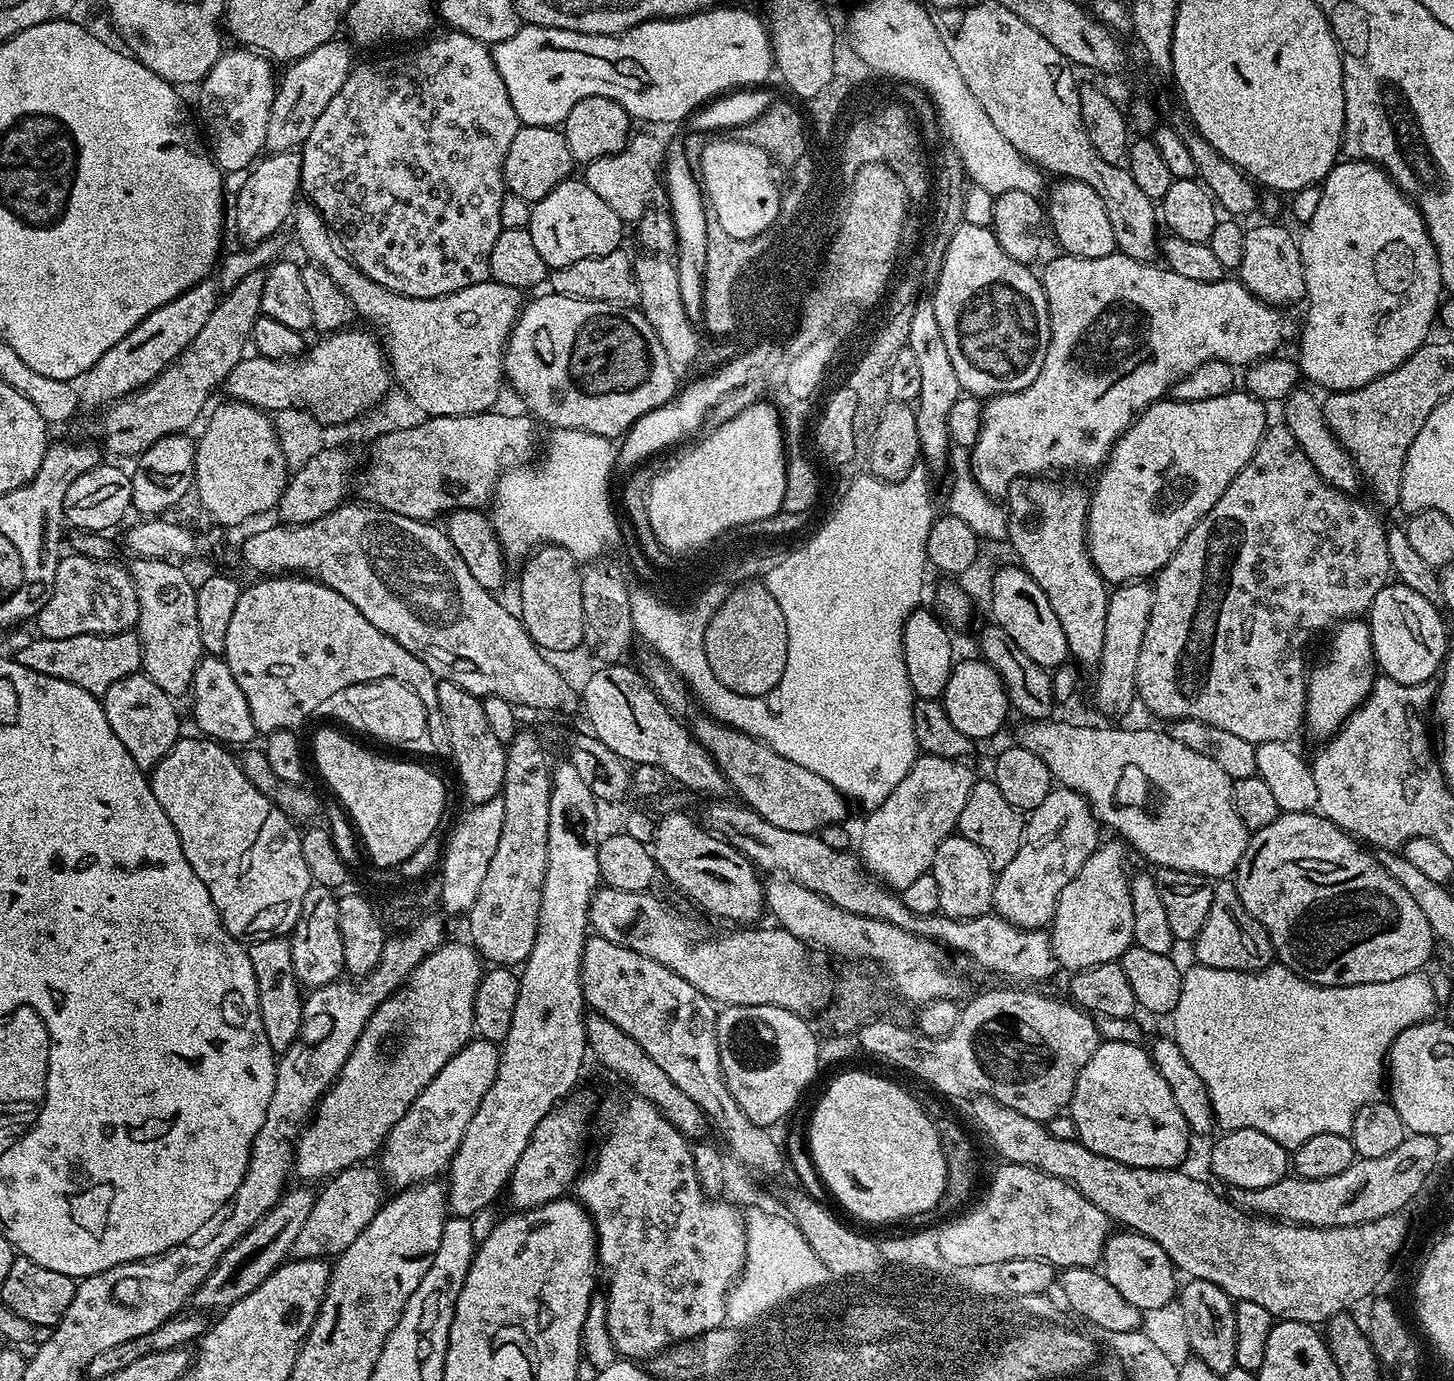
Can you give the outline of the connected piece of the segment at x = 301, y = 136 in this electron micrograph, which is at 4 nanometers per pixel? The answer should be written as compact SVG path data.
M333 38L322 42L322 46L314 46L310 54L291 61L288 68L279 77L273 105L270 106L270 118L266 125L264 147L269 153L290 152L299 149L314 130L314 122L322 115L322 110L330 106L330 98L342 90L342 82L352 73L354 59L353 49L347 39Z

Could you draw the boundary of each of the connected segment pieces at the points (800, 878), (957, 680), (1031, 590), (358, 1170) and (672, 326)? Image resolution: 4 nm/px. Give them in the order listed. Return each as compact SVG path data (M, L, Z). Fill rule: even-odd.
M716 798L709 803L712 805L708 808L709 821L707 820L707 823L729 844L733 844L747 860L751 860L757 869L764 871L765 868L765 873L788 876L794 882L814 890L814 894L822 894L830 902L834 902L834 906L838 906L842 910L850 910L850 914L862 914L882 922L890 922L902 930L910 930L914 934L925 936L927 940L934 940L945 949L953 948L954 951L969 956L978 967L985 968L986 971L993 972L996 976L1005 976L1008 979L1005 981L1048 980L1055 972L1058 972L1058 965L1052 949L1052 937L1047 931L1039 928L1016 928L1011 922L1003 920L1002 917L995 914L969 920L955 920L943 914L935 916L914 914L900 901L899 895L893 894L885 885L877 882L869 873L863 871L859 859L851 851L834 850L831 846L826 846L826 842L822 842L819 835L811 832L795 832L794 830L782 830L778 826L770 826L770 822L762 819L747 804L737 802L735 799L732 799L733 801L728 799Z
M982 658L953 663L952 673L946 682L942 705L946 718L954 724L959 733L973 742L988 740L1004 724L1010 713L1008 692L1002 678Z
M1019 566L1000 568L992 576L992 616L991 619L1004 633L1038 666L1055 670L1069 659L1066 634L1062 634L1062 625L1050 610L1050 602L1046 602L1046 594L1042 594L1042 586L1026 574Z
M363 1163L355 1164L353 1168L347 1168L331 1177L323 1185L324 1189L316 1192L316 1201L314 1202L314 1210L310 1210L306 1222L302 1225L302 1230L298 1233L298 1238L294 1238L294 1246L290 1253L293 1260L328 1260L340 1256L346 1250L346 1246L350 1246L350 1242L354 1242L354 1238L358 1238L358 1234L362 1234L362 1230L366 1230L366 1226L370 1226L370 1222L374 1218L374 1214L378 1214L381 1204L386 1199L386 1181L375 1167L364 1168Z
M640 254L640 257L635 257L632 269L638 282L638 298L640 299L638 307L640 313L644 315L646 322L650 322L650 326L654 326L654 334L658 334L658 342L662 342L662 350L666 350L673 368L677 370L691 369L693 366L688 360L691 360L693 364L697 363L700 356L700 340L696 337L697 329L690 322L690 318L686 318L686 309L682 306L682 289L678 286L676 264L666 256Z

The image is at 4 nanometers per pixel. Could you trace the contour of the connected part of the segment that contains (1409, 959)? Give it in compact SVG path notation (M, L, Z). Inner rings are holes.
M1281 811L1280 817L1270 822L1270 826L1255 829L1248 837L1248 845L1234 873L1238 898L1242 898L1242 906L1246 906L1249 914L1268 931L1275 959L1304 980L1322 986L1358 986L1366 982L1394 982L1394 978L1402 978L1411 972L1420 972L1423 964L1428 959L1428 962L1433 959L1434 937L1430 922L1426 922L1426 914L1422 914L1418 902L1410 898L1408 891L1398 886L1394 878L1390 878L1387 870L1380 865L1379 859L1371 851L1368 851L1369 853L1364 851L1368 850L1355 836L1349 836L1334 822L1330 822L1315 811L1300 813Z

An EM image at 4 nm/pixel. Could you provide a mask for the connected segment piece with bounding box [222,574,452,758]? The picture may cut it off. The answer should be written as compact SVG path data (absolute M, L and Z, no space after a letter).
M284 574L279 578L260 578L257 584L252 584L243 589L238 598L238 606L234 610L234 615L230 617L230 626L226 630L226 646L224 647L224 655L222 659L230 666L230 674L234 674L234 682L238 682L242 694L246 694L246 702L250 702L250 718L254 718L254 726L257 733L267 734L277 732L283 728L289 730L299 729L299 724L304 719L311 717L314 711L330 694L337 693L343 687L348 687L356 683L370 683L378 679L396 679L405 686L410 687L416 692L418 698L422 700L425 712L429 716L430 733L432 741L435 741L438 752L437 757L451 757L450 750L450 734L446 730L446 722L442 718L442 710L438 706L438 686L436 685L437 676L432 673L430 666L426 666L426 662L422 662L422 658L418 658L414 654L410 654L410 650L406 650L406 646L398 646L398 642L394 642L394 638L390 638L382 630L378 630L378 626L370 626L370 622L366 622L366 618L362 618L362 614L358 614L358 606L354 606L346 598L342 598L342 594L338 594L332 588L327 588L325 584L321 584L316 578L293 578L291 575Z

